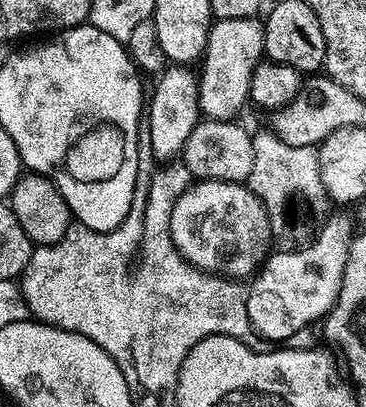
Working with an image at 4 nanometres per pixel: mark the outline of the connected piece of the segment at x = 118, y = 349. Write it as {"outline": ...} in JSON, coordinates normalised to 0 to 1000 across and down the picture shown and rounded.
{"outline":[[[492,393],[440,408],[448,408],[440,418],[415,418],[407,428],[402,420],[374,437],[355,521],[322,560],[268,570],[216,550],[189,555],[169,590],[90,612],[77,656],[49,693],[63,749],[77,749],[90,784],[257,835],[303,880],[328,880],[322,904],[339,899],[350,939],[383,929],[404,958],[459,958],[459,948],[481,948],[481,916],[492,912],[497,885],[508,885],[519,855],[563,826],[628,826],[686,853],[705,840],[675,767],[675,710],[609,678],[538,663],[473,600],[464,536],[486,482],[508,464],[508,420]]]}

